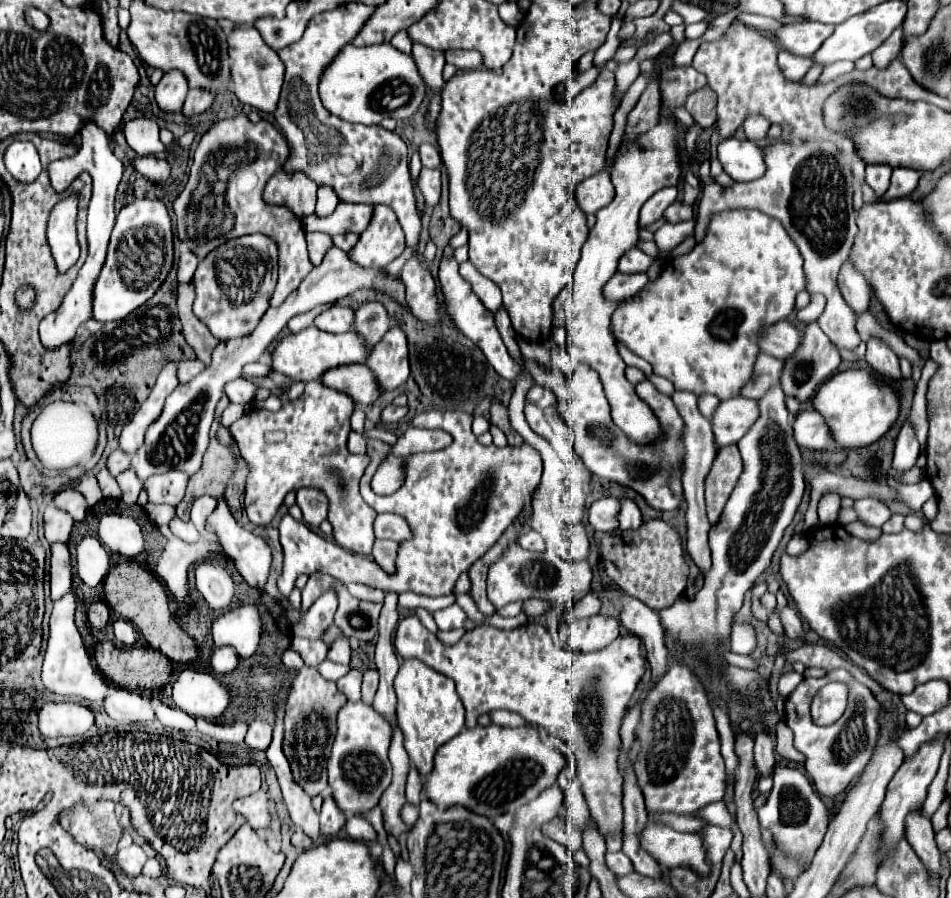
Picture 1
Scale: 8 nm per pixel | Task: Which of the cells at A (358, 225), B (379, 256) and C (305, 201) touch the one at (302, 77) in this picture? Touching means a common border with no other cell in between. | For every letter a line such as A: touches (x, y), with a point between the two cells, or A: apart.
A: touches (356, 202)
B: touches (396, 218)
C: touches (303, 173)

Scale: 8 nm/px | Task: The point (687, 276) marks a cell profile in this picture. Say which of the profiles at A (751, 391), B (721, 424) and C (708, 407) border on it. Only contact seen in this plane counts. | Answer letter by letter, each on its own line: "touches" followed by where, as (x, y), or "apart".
A: touches (752, 374)
B: touches (729, 398)
C: touches (710, 395)

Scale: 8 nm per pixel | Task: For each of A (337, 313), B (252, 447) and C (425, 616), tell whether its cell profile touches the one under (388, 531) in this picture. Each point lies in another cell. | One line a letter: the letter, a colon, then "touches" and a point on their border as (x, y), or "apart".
A: apart
B: touches (373, 527)
C: apart

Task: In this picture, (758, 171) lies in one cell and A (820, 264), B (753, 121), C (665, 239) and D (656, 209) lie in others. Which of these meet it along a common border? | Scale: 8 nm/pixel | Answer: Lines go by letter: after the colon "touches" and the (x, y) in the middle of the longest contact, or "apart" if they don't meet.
A: touches (764, 171)
B: touches (752, 141)
C: apart
D: apart

